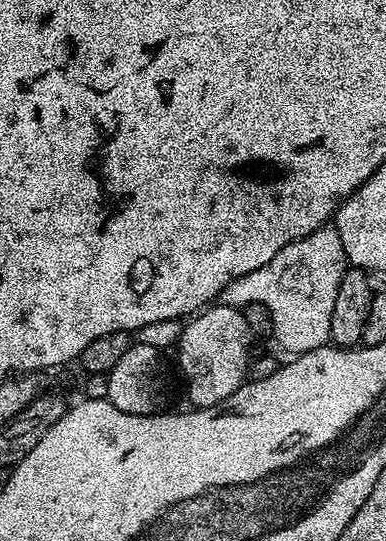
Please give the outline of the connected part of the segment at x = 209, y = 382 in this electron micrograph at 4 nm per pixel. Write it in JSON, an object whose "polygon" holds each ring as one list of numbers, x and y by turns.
{"polygon":[[215,303,194,314,184,325,187,326,179,333,179,369,187,380,187,397,192,401,190,404,195,407,222,405,229,395,233,395,233,391,243,386,249,373,247,352,251,349,253,337,247,328,246,316,233,307]]}

